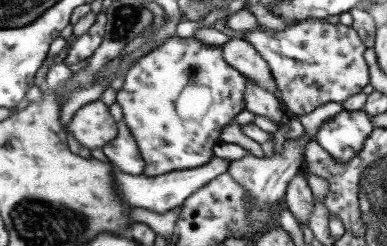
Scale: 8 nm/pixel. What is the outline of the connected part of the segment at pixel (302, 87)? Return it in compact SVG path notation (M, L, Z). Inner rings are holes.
M302 20L284 32L260 26L244 34L244 40L252 42L256 50L262 52L262 58L270 62L288 114L302 116L328 102L342 104L350 96L362 92L362 86L368 84L364 44L356 28L344 24L328 24L326 20Z

